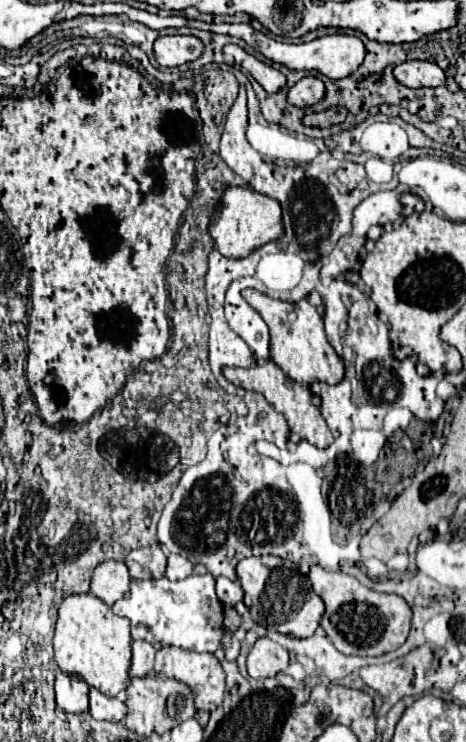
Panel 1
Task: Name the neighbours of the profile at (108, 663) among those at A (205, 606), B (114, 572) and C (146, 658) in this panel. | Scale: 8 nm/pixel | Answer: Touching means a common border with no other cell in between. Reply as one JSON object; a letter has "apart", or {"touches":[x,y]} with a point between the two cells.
{"A":{"touches":[127,619]},"B":{"touches":[99,598]},"C":{"touches":[130,659]}}

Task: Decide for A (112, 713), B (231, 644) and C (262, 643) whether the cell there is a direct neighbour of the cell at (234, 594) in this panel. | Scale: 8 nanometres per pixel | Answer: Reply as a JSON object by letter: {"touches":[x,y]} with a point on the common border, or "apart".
{"A":"apart","B":"apart","C":"apart"}

